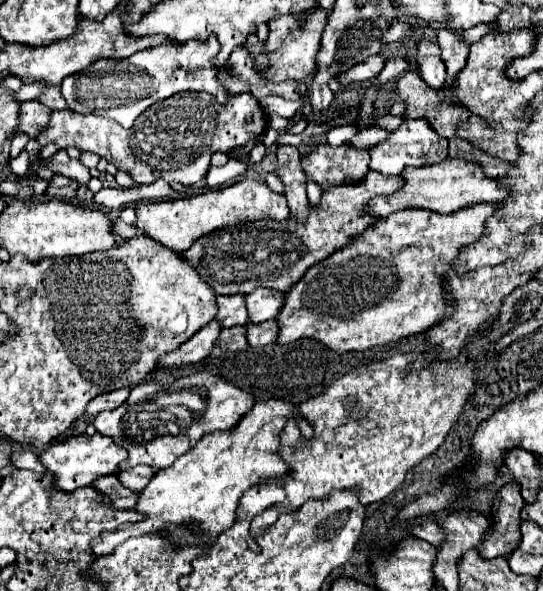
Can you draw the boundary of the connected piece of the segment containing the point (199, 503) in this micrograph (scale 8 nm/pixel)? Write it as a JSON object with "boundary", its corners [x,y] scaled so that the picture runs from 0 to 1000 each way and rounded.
{"boundary":[[[519,675],[479,679],[435,716],[431,726],[376,736],[361,750],[361,760],[339,766],[328,780],[317,783],[317,790],[291,797],[269,821],[250,854],[250,865],[265,868],[269,878],[258,885],[228,885],[214,898],[188,902],[169,919],[169,932],[177,939],[206,936],[206,929],[221,922],[221,915],[295,898],[298,888],[309,882],[368,882],[368,888],[376,888],[376,895],[383,895],[390,909],[424,895],[435,885],[435,861],[453,827],[490,810],[505,810],[530,800],[530,783],[523,783],[523,777],[516,773],[516,736],[530,712],[545,712],[556,729],[556,746],[575,743],[575,716],[556,699],[549,699],[545,682]]]}

